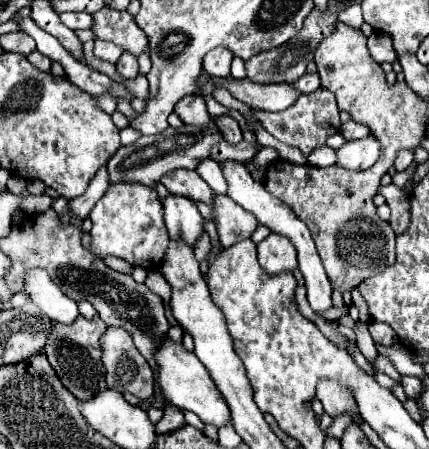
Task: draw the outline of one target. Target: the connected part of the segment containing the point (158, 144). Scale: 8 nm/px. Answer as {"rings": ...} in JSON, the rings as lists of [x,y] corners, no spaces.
{"rings":[[[210,118],[208,126],[190,126],[184,124],[182,128],[168,128],[166,132],[160,132],[156,136],[142,136],[138,142],[130,146],[120,146],[118,152],[110,158],[108,162],[108,172],[112,182],[140,182],[146,186],[152,186],[160,182],[160,178],[176,168],[188,168],[196,170],[196,166],[204,160],[210,158],[210,150],[222,140],[222,130],[218,128],[216,120]]]}

